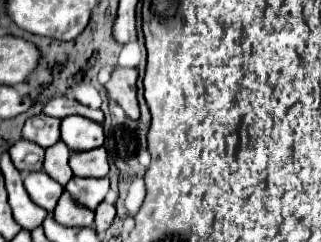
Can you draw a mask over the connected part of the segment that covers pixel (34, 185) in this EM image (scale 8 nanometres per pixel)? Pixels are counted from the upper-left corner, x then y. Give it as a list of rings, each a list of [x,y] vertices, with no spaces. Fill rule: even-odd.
[[[36,171],[36,173],[30,173],[26,179],[24,179],[24,187],[30,195],[30,199],[44,207],[46,211],[52,211],[64,191],[64,187],[60,183],[56,183],[52,177],[48,177],[48,173],[44,171]]]

